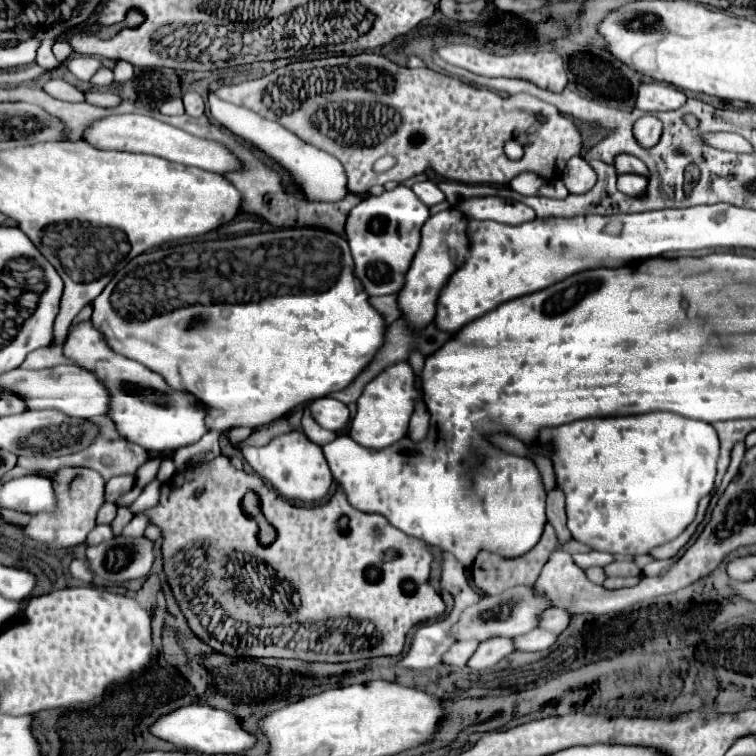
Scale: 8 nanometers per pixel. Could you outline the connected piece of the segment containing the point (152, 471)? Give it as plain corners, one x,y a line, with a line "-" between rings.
151,458
149,462
145,462
145,464
137,470
137,474
135,474
135,478
137,478
137,486
145,488
151,480
155,480
155,476
157,476
157,468
159,468
159,458

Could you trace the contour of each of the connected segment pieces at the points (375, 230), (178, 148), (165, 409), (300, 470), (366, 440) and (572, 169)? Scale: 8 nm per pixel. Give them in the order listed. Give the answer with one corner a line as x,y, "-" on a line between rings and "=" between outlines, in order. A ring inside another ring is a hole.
407,186
385,190
379,196
365,196
349,214
345,234
355,260
355,276
369,296
397,294
405,286
405,272
419,248
421,226
429,218
429,208
419,202
=
121,114
121,116
109,116
103,120
97,120
91,128
85,130
83,140
95,148
153,154
153,156
159,156
165,160
173,160
177,164
187,164
187,166
195,166
195,168
219,172
219,174
243,170
243,162
225,144
197,138
193,134
187,134
181,128
175,128
171,124
159,122
151,116
141,116
141,114
=
83,322
79,324
65,342
65,356
73,358
79,362
79,366
87,368
89,372
97,374
97,378
101,378
101,382
105,382
105,386
109,386
111,390
111,410
109,416
113,418
113,422
117,424
117,430
131,442
143,446
149,452
167,452
167,450
177,450
179,446
187,446
197,442
209,428
205,424
205,406
201,406
195,398
191,398
191,394
173,390
171,386
167,386
165,378
161,378
161,374
149,370
147,366
123,358
119,354
115,354
109,346
105,346
105,338
91,326
91,322
=
289,432
275,436
269,444
257,448
257,446
243,446
241,448
243,458
249,462
249,466
285,498
289,500
301,500
301,502
315,502
325,498
329,492
329,486
333,482
331,470
327,466
327,460
321,452
321,446
311,442
303,432
=
399,362
395,366
385,368
379,376
375,376
363,390
361,398
357,400
357,414
353,418
349,436
371,450
381,450
397,440
401,440
407,434
409,418
415,410
417,400
421,398
419,388
415,386
415,374
413,368
407,362
=
573,156
565,166
563,182
571,194
585,194
595,186
597,174
581,156

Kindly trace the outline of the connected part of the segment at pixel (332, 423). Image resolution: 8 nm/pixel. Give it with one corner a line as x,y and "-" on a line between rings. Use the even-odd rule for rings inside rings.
329,396
317,398
317,400
309,402
307,408
311,410
311,416
323,428
327,428
331,432
339,432
349,422
349,410
347,410
347,406
343,402
337,402
335,398
329,398

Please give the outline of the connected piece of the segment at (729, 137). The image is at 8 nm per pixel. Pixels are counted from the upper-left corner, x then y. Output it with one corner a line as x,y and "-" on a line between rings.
719,132
719,134
705,134
705,142
711,146
717,146
721,150
733,150
733,152
753,152
753,146
741,138
739,134
729,134
729,132

